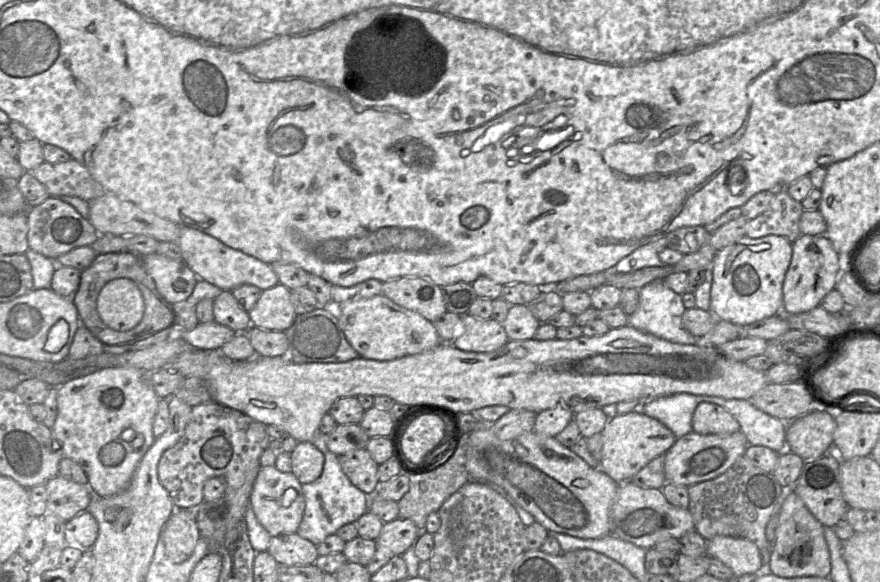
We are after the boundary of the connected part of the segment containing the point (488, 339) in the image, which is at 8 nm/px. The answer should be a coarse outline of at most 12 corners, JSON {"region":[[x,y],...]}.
{"region":[[461,316],[452,344],[465,352],[493,352],[509,339],[492,318]]}

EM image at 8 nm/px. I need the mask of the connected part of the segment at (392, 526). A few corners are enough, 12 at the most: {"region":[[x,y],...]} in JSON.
{"region":[[412,520],[383,524],[376,544],[403,555],[418,539]]}

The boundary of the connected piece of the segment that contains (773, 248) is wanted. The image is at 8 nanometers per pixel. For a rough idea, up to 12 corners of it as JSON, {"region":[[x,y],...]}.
{"region":[[743,236],[712,262],[710,312],[747,326],[782,311],[792,242]]}

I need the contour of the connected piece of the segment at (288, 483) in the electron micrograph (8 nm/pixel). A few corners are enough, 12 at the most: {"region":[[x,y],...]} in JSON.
{"region":[[261,467],[249,505],[272,537],[296,533],[305,511],[292,471]]}

